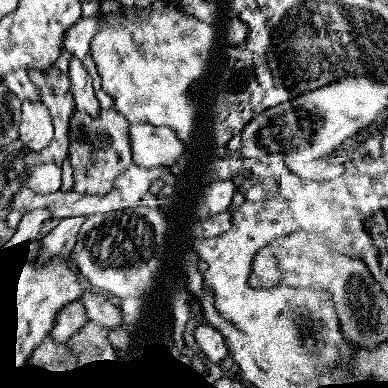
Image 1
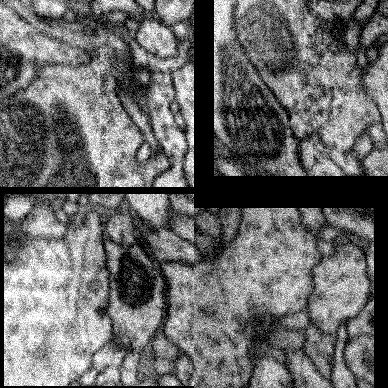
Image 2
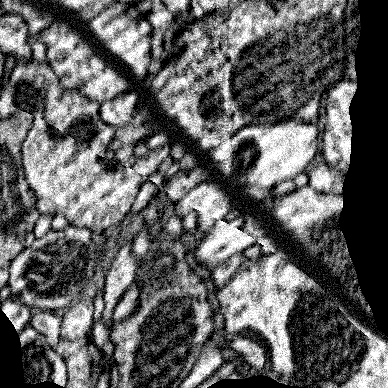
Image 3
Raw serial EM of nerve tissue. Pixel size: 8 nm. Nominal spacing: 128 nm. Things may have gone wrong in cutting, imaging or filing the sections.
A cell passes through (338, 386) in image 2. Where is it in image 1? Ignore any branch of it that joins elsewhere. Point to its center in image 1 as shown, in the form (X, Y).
(45, 179)

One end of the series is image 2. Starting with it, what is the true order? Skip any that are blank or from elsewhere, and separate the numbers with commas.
2, 1, 3

